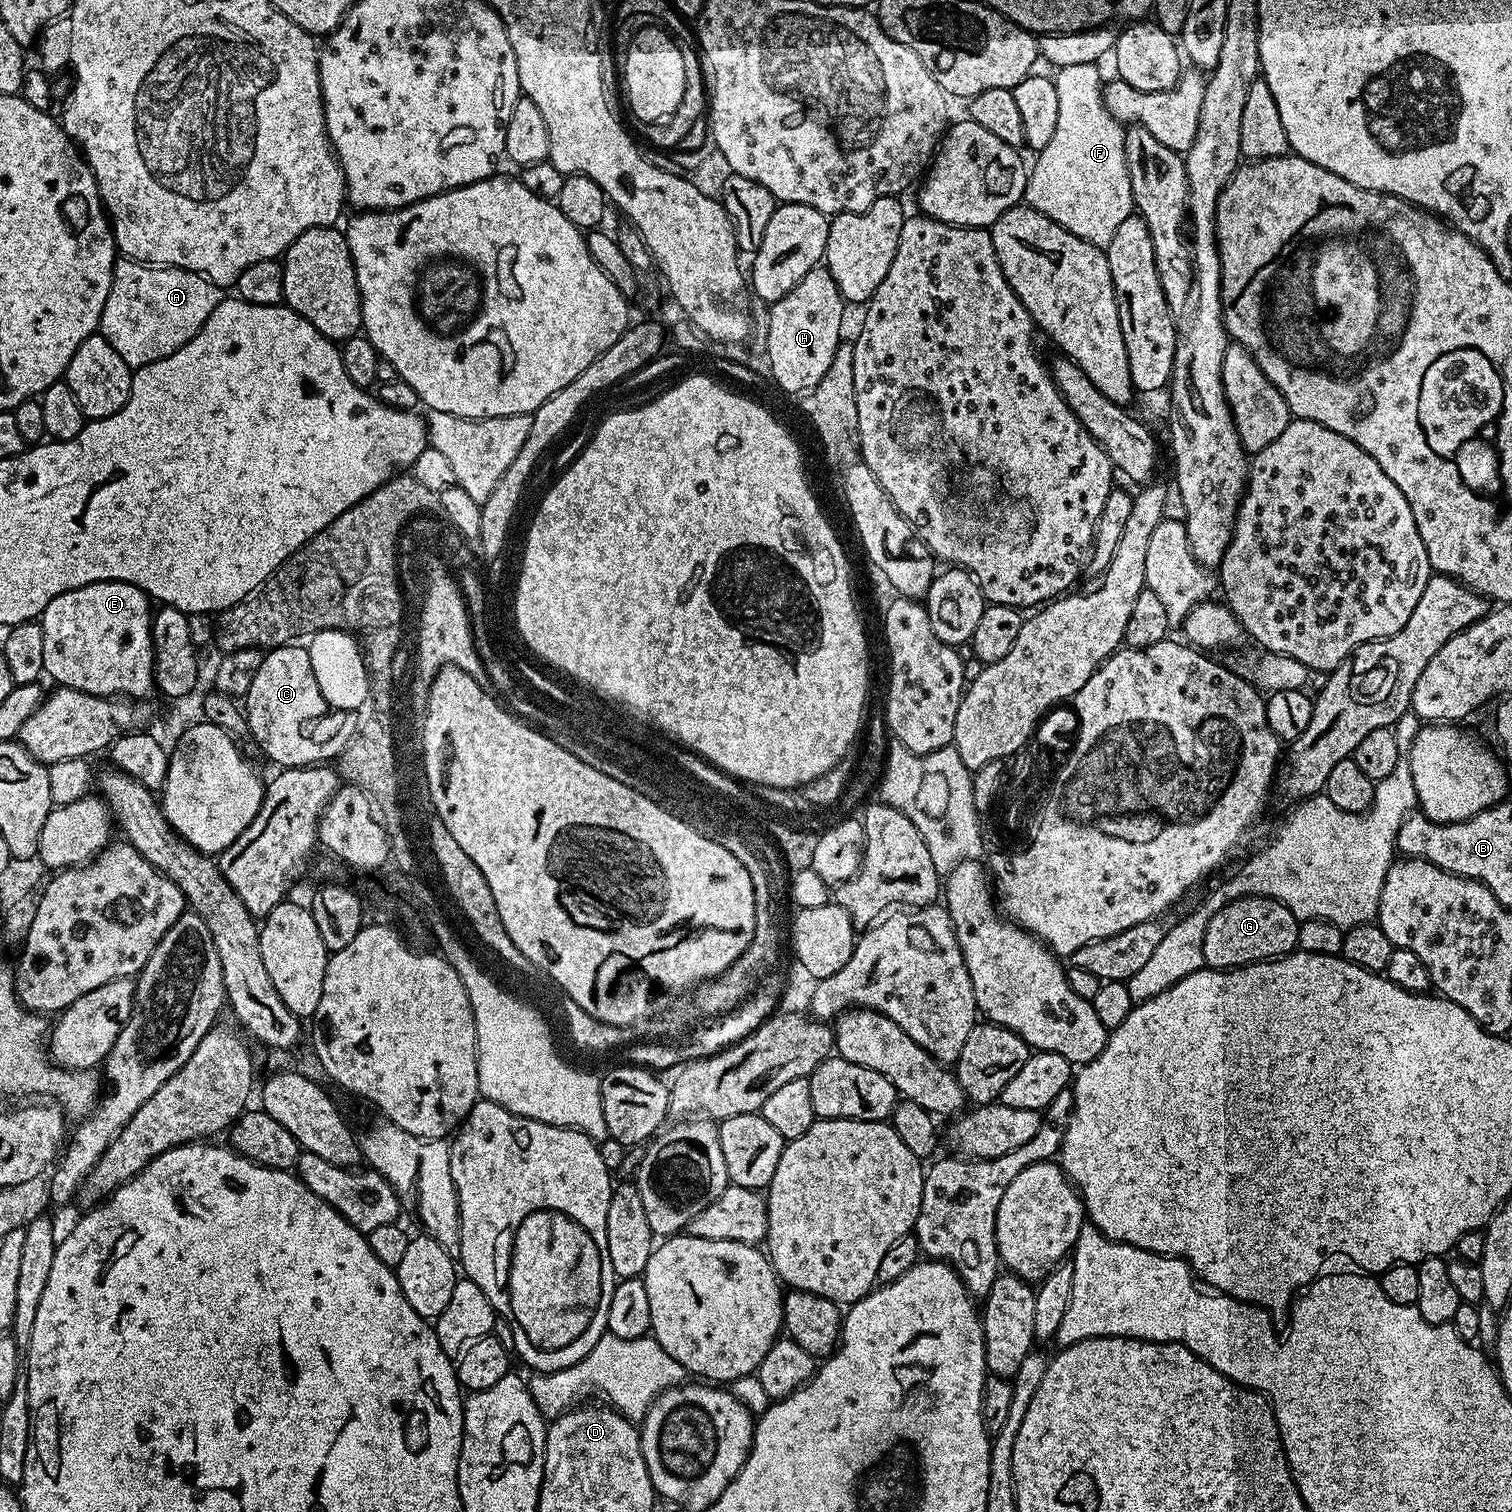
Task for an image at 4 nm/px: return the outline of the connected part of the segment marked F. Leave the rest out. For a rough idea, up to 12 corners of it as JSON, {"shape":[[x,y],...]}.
{"shape":[[1101,69],[1055,73],[1023,203],[1095,248],[1133,215]]}

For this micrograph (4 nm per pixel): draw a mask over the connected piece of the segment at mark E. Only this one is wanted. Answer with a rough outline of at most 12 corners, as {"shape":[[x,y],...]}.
{"shape":[[130,582],[58,594],[47,679],[151,697],[153,601]]}

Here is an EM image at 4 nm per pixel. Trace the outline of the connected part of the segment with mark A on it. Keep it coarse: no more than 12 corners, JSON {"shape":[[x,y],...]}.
{"shape":[[120,258],[98,332],[135,370],[182,350],[225,289]]}

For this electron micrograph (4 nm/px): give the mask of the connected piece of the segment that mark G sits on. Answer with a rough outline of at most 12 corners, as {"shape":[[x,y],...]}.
{"shape":[[1241,896],[1206,926],[1204,962],[1227,970],[1297,951],[1301,921]]}

